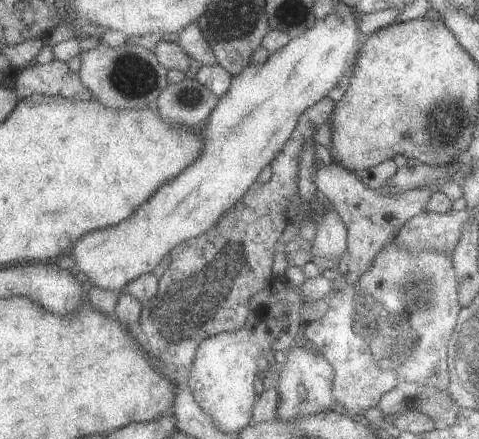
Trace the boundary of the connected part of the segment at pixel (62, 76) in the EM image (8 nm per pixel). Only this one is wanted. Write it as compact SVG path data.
M57 59L47 64L35 63L21 69L16 78L16 91L21 99L36 94L57 95L76 101L93 98L90 90L83 84L80 73Z

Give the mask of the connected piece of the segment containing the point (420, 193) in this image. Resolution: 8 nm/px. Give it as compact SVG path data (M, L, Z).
M335 162L312 166L315 168L311 174L311 182L318 192L332 204L333 210L337 211L339 218L347 229L346 252L347 271L346 283L353 284L362 275L363 269L371 263L376 252L387 242L391 241L391 235L395 230L407 222L413 215L425 210L424 206L431 193L437 192L438 188L447 180L439 179L430 183L423 183L414 189L405 192L387 195L376 193L369 189L358 176L350 173Z

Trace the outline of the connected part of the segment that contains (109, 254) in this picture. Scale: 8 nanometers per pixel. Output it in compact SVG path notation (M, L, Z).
M342 1L338 2L330 14L315 18L311 28L301 36L290 38L283 48L270 53L265 62L250 63L239 74L232 76L227 90L216 100L206 120L198 127L198 136L202 142L199 156L174 177L161 183L125 220L115 226L89 232L83 236L83 240L79 240L79 244L76 243L68 255L75 259L75 270L81 278L89 278L95 287L121 291L130 280L151 273L175 245L213 228L223 213L243 198L244 192L256 181L261 169L271 165L275 154L290 137L300 112L323 98L342 76L351 72L361 44L353 11Z

